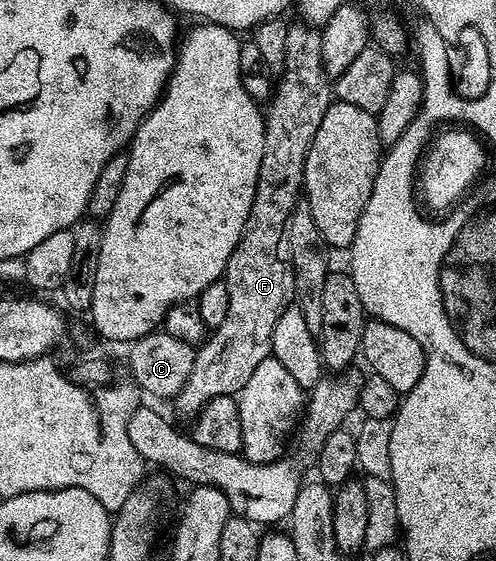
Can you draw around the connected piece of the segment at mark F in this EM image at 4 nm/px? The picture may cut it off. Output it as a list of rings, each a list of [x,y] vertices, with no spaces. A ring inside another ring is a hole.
[[[298,25],[287,27],[283,72],[278,75],[277,85],[265,110],[265,148],[253,208],[241,240],[237,248],[233,248],[233,256],[229,256],[225,275],[229,288],[229,313],[196,349],[193,372],[189,372],[189,380],[185,380],[181,392],[173,399],[173,405],[188,416],[198,414],[205,403],[217,396],[240,393],[256,371],[257,364],[272,357],[273,328],[281,312],[293,305],[287,299],[287,278],[293,262],[283,247],[283,237],[287,234],[287,221],[295,205],[301,202],[309,144],[313,144],[313,136],[317,136],[317,128],[321,128],[321,120],[333,101],[333,86],[321,56],[323,35],[314,26]]]

